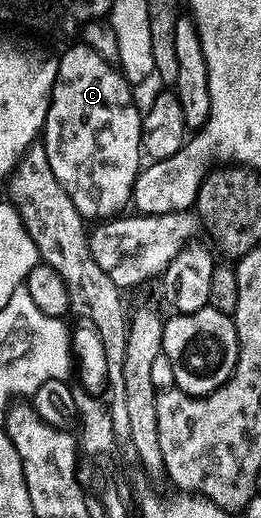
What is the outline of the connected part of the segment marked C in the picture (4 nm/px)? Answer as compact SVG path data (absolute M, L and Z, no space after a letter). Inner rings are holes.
M76 44L68 48L64 54L58 55L59 67L57 68L57 80L53 84L53 92L51 93L51 107L47 113L47 122L43 126L41 141L45 152L49 156L49 168L53 168L53 176L57 176L57 180L61 184L61 188L65 188L65 192L69 196L69 200L73 200L73 208L77 208L77 212L84 220L110 220L123 210L133 198L135 189L135 177L139 175L141 169L141 147L143 145L143 114L141 110L135 107L135 98L131 95L133 90L132 83L123 77L123 71L116 68L112 63L106 62L103 57L93 48L82 44Z

